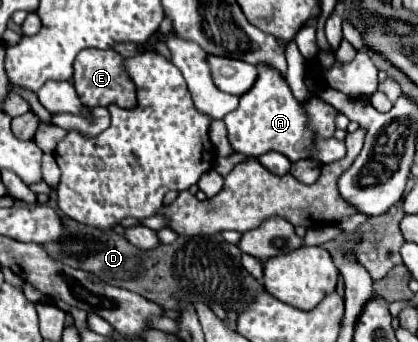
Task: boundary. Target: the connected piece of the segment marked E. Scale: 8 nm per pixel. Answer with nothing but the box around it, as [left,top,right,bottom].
[74,48,136,108]

